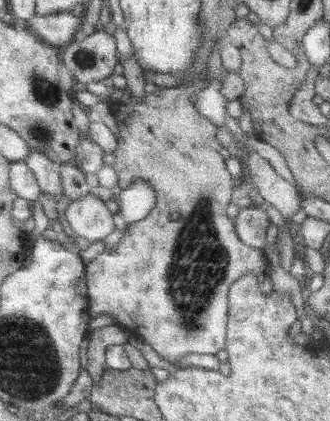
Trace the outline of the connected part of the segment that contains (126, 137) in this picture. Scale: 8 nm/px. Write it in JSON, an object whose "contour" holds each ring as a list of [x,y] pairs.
{"contour":[[[212,79],[192,80],[192,83],[147,93],[142,102],[131,95],[128,103],[115,101],[111,104],[120,136],[120,147],[113,153],[115,159],[112,164],[120,179],[118,186],[128,189],[136,180],[148,180],[154,183],[158,205],[144,221],[128,225],[114,251],[106,249],[87,265],[92,317],[107,314],[118,319],[118,323],[127,326],[136,336],[141,336],[163,359],[174,364],[191,353],[218,356],[220,351],[227,349],[231,310],[228,299],[233,289],[230,283],[236,283],[252,273],[267,296],[275,291],[265,250],[250,247],[238,233],[236,219],[228,217],[237,181],[228,171],[225,158],[220,153],[224,145],[218,140],[218,133],[222,130],[202,115],[194,103],[194,94],[210,86]]]}

